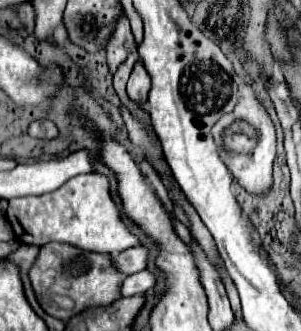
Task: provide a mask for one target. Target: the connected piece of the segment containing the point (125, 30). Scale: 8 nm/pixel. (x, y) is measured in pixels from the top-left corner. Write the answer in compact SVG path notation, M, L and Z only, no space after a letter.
M123 16L117 22L115 28L115 36L111 36L109 44L107 44L107 64L109 64L109 72L115 74L115 70L127 60L127 56L131 52L137 50L137 42L131 34L131 26L129 20Z

